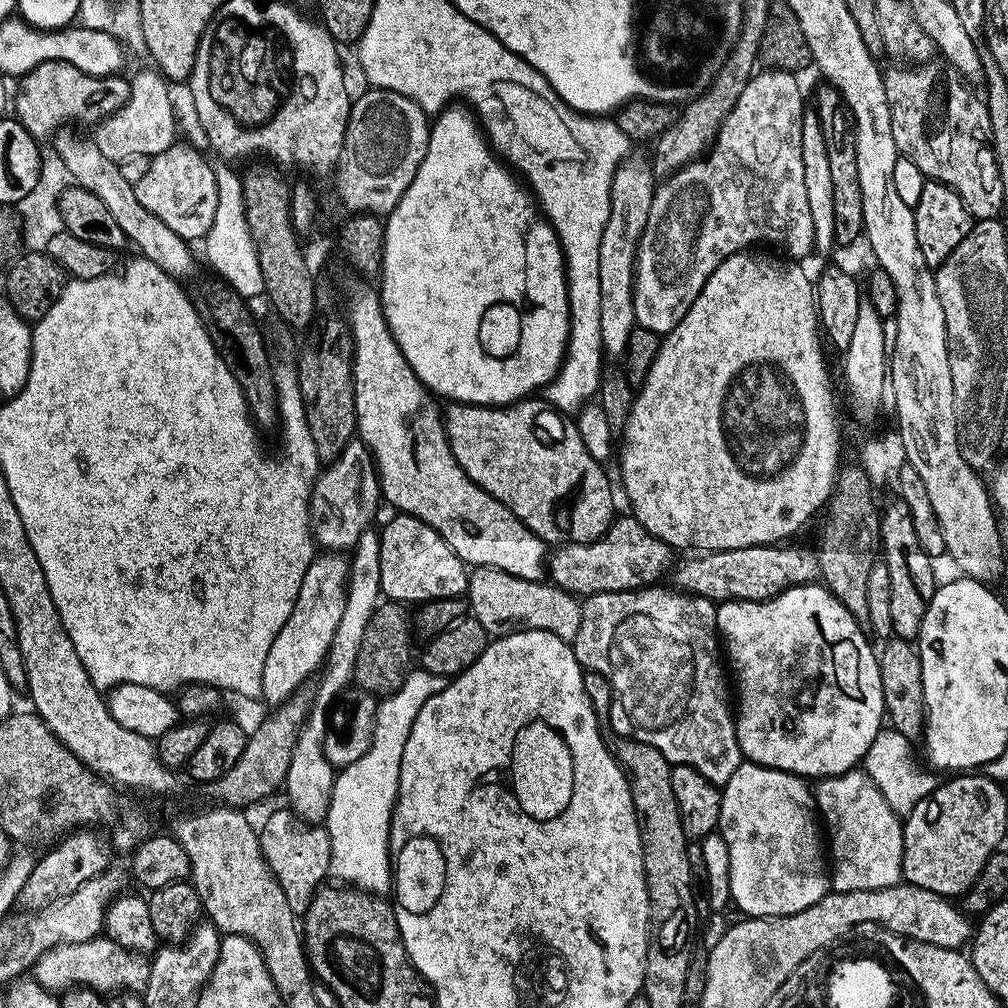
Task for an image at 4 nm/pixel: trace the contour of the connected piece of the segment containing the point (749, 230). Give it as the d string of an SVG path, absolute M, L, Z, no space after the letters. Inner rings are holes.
M760 70L753 75L752 79L746 82L746 88L738 96L733 109L726 114L726 118L721 122L720 129L717 130L715 139L710 145L710 151L706 158L724 176L684 176L685 174L670 175L663 182L655 185L653 194L653 204L650 206L649 217L646 220L645 229L642 230L640 244L636 252L635 280L633 282L633 304L636 323L641 328L654 331L659 334L666 334L682 322L686 310L698 298L702 286L718 270L718 266L726 258L730 258L736 252L743 252L751 249L751 244L756 244L759 240L765 240L768 244L777 244L780 248L785 248L787 255L792 258L804 258L800 256L813 255L815 249L814 223L810 218L809 199L806 198L805 179L803 178L802 164L802 120L806 109L804 96L800 93L800 84L797 77L789 71Z

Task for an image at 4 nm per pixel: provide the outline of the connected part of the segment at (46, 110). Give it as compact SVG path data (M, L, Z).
M61 60L44 61L36 69L19 77L20 89L17 92L15 89L14 92L15 119L19 120L20 125L38 142L44 142L47 136L55 137L61 131L59 128L63 124L70 123L71 120L81 120L82 123L89 124L89 126L95 125L104 117L111 116L128 102L129 85L127 83L112 85L112 83L111 79L91 76L78 70L78 66L70 66Z

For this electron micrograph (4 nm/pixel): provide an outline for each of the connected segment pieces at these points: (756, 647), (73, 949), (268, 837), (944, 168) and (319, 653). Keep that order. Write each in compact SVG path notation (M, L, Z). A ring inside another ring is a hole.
M823 583L803 584L797 588L786 590L778 594L773 600L726 600L716 609L716 627L723 637L722 644L726 649L726 660L736 671L740 679L740 708L735 713L736 737L740 743L741 753L751 763L763 764L765 768L776 768L780 772L791 772L793 776L809 778L823 778L826 776L841 776L844 772L851 772L863 761L864 755L870 750L870 742L874 742L876 735L886 720L884 710L884 695L882 694L882 678L880 677L880 661L877 653L872 652L868 640L864 637L861 621L855 620L834 598L834 594L824 587Z
M97 938L77 944L60 944L57 948L43 953L35 961L34 967L34 979L49 990L67 990L73 986L83 986L95 988L101 994L112 994L117 990L132 990L147 984L150 960L147 955L133 954L113 940Z
M285 810L285 812L270 813L264 829L261 827L258 835L264 860L268 863L272 877L282 886L290 910L298 918L303 917L313 896L329 875L332 847L327 827L323 823L301 822L291 811Z
M892 66L896 68L883 69L884 87L882 99L887 104L887 116L893 123L894 142L903 159L914 162L920 173L925 176L928 172L932 175L929 181L936 182L939 176L944 176L944 185L948 188L952 184L960 184L972 200L968 200L965 208L972 216L973 221L994 219L1005 211L1002 194L1002 181L999 177L998 163L995 162L995 152L992 149L992 136L990 114L986 104L972 104L972 98L977 94L966 80L944 80L944 84L936 84L936 68L925 66ZM944 96L952 96L952 104L948 104L948 112L944 112ZM968 156L976 156L976 160L988 160L988 176L976 176L972 180L972 168L952 168L952 164L960 164L960 160L968 160Z
M336 552L324 554L324 557L314 560L307 568L295 606L267 652L260 691L261 697L270 706L284 703L299 691L328 657L330 643L334 640L334 633L342 620L342 611L345 610L350 571L349 559L340 556L343 555Z

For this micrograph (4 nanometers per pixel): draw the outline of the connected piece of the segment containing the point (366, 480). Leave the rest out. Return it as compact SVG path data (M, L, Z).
M353 442L347 444L344 453L336 457L321 471L312 485L312 498L310 501L310 523L315 543L324 547L324 550L355 549L358 538L369 527L368 522L376 512L376 507L382 504L382 493L378 473L374 461L363 443Z

